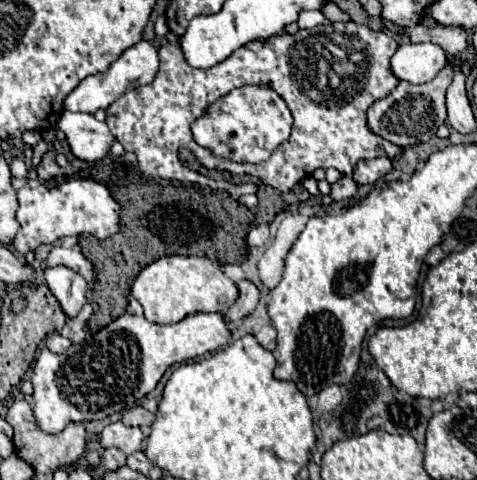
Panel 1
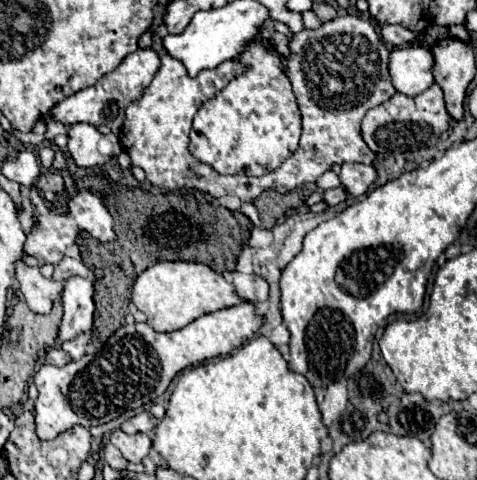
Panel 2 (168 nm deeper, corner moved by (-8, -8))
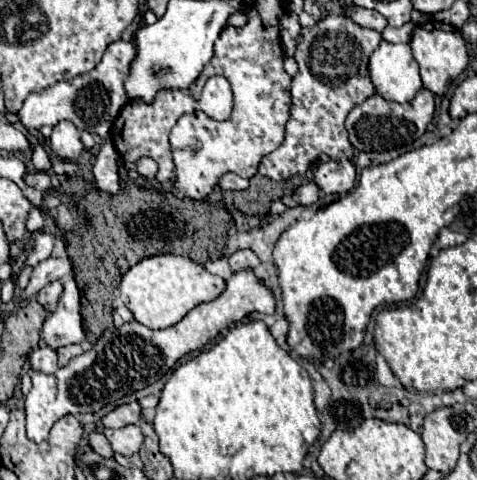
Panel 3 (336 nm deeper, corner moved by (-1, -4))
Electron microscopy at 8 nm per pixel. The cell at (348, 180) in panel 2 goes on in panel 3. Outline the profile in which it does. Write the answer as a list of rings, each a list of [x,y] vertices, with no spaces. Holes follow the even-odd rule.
[[[329,160],[315,170],[315,182],[325,194],[347,194],[355,184],[355,166],[349,160]]]

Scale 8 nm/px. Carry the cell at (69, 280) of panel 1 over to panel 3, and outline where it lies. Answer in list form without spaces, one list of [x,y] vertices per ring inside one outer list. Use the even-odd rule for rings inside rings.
[[[73,276],[63,278],[63,294],[55,312],[51,312],[41,328],[41,338],[51,348],[79,344],[85,340],[81,322],[81,294]]]

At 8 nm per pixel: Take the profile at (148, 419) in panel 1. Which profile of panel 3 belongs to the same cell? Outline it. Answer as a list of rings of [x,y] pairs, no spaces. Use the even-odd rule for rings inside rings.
[[[131,402],[131,404],[119,406],[113,412],[109,412],[103,418],[103,426],[105,428],[123,428],[129,424],[139,424],[139,420],[141,420],[141,406],[139,406],[139,402]]]

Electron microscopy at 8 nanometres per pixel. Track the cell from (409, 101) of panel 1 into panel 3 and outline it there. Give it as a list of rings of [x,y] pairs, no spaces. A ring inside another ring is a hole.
[[[421,88],[417,92],[417,96],[405,104],[389,102],[383,96],[375,94],[349,112],[349,116],[345,120],[345,128],[349,132],[351,144],[357,150],[383,152],[383,150],[393,150],[393,148],[413,144],[417,138],[421,138],[425,134],[425,128],[433,120],[433,116],[435,116],[435,100],[427,88]]]

